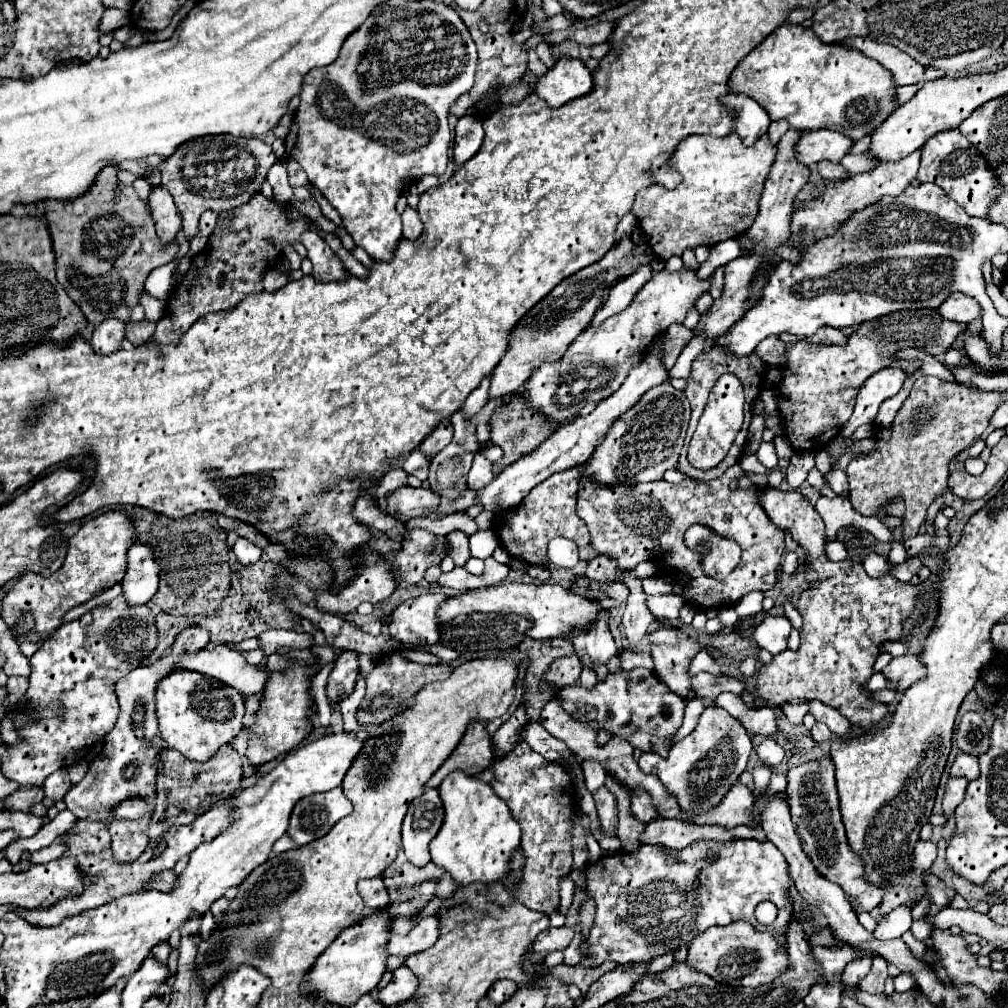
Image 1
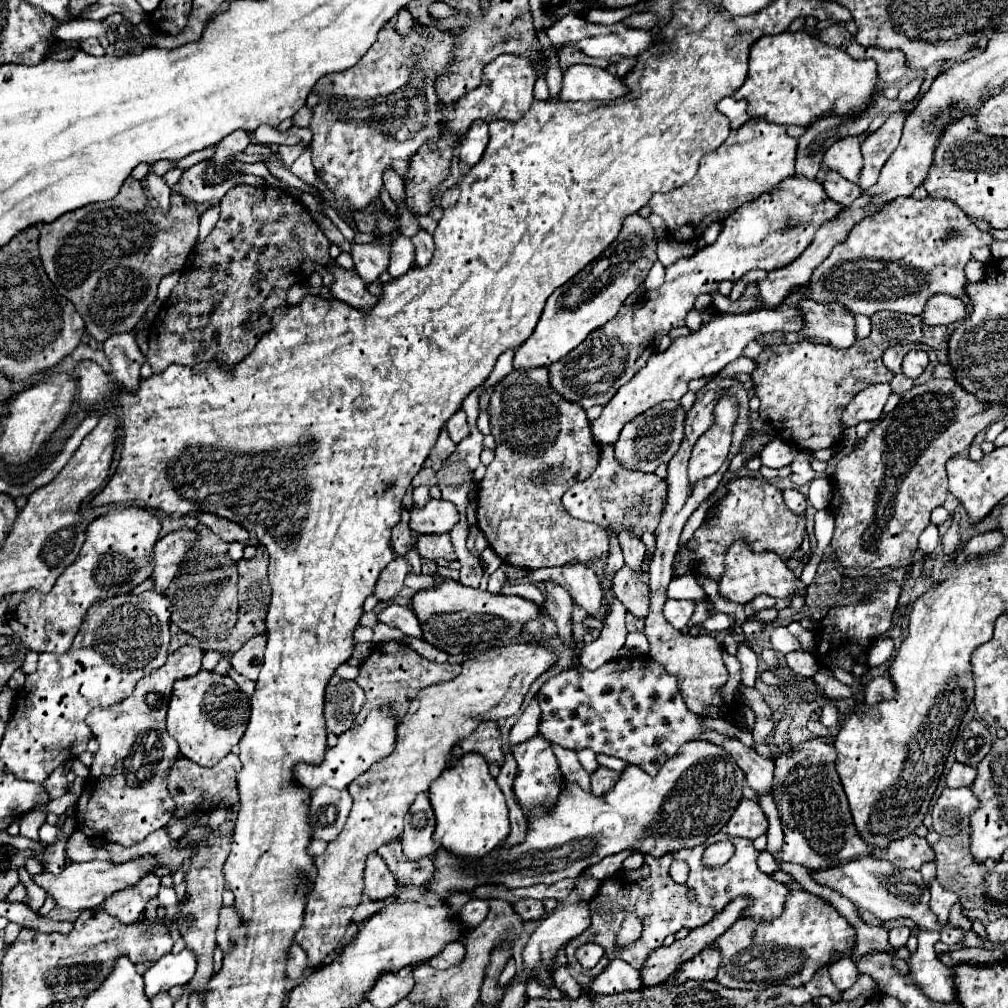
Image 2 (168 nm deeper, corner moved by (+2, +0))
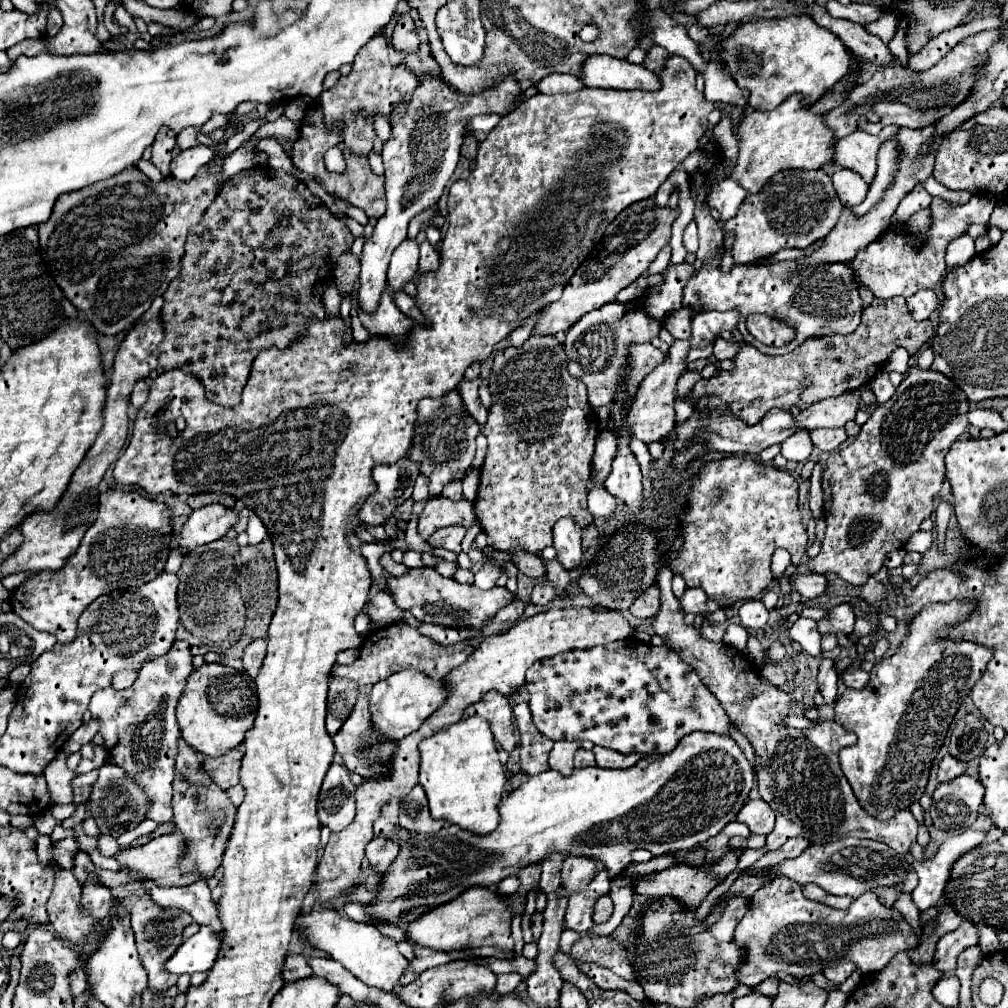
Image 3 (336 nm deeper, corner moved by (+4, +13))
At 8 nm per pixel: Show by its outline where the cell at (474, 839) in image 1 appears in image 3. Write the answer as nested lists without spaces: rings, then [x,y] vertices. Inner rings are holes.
[[[465,718],[435,732],[419,744],[419,784],[429,798],[433,818],[443,818],[473,834],[489,834],[499,824],[499,802],[505,796],[507,770],[499,762],[489,724],[483,718]]]

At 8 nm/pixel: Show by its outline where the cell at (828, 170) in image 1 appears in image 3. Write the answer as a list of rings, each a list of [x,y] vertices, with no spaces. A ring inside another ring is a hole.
[[[837,170],[831,178],[833,178],[833,188],[835,188],[839,200],[845,206],[857,206],[865,200],[869,184],[865,184],[865,180],[861,180],[861,176],[857,176],[857,172]]]

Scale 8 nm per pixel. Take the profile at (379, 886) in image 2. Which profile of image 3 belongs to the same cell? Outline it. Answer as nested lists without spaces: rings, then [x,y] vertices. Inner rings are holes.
[[[374,836],[366,846],[365,857],[375,872],[383,874],[385,868],[389,868],[389,864],[393,864],[393,860],[397,858],[397,852],[399,844],[385,840],[383,836]]]

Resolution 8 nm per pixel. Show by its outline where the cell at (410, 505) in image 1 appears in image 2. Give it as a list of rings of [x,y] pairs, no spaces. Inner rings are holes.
[[[431,499],[423,509],[411,509],[411,529],[417,535],[443,535],[459,523],[459,511],[447,501]]]

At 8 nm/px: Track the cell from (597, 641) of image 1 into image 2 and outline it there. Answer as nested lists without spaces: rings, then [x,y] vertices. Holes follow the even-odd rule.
[[[569,563],[563,567],[537,569],[529,573],[529,581],[555,581],[569,591],[573,603],[581,605],[589,615],[595,615],[601,607],[601,581],[595,571],[581,563]]]

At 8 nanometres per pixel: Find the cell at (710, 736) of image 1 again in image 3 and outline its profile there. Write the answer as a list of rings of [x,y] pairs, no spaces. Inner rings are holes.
[[[693,732],[683,736],[677,748],[669,754],[653,754],[641,758],[633,768],[575,768],[569,776],[557,770],[541,772],[529,778],[517,790],[507,794],[499,804],[501,822],[495,832],[477,836],[459,826],[445,826],[435,834],[415,834],[401,846],[399,856],[383,874],[383,886],[367,912],[379,920],[405,924],[425,914],[429,908],[453,900],[471,886],[491,886],[507,876],[515,876],[521,868],[543,862],[545,856],[561,852],[563,856],[585,856],[603,862],[609,878],[615,878],[631,862],[631,852],[637,848],[649,850],[653,856],[663,856],[679,848],[693,848],[715,836],[725,824],[733,822],[747,794],[755,784],[755,770],[733,738],[721,734]]]

